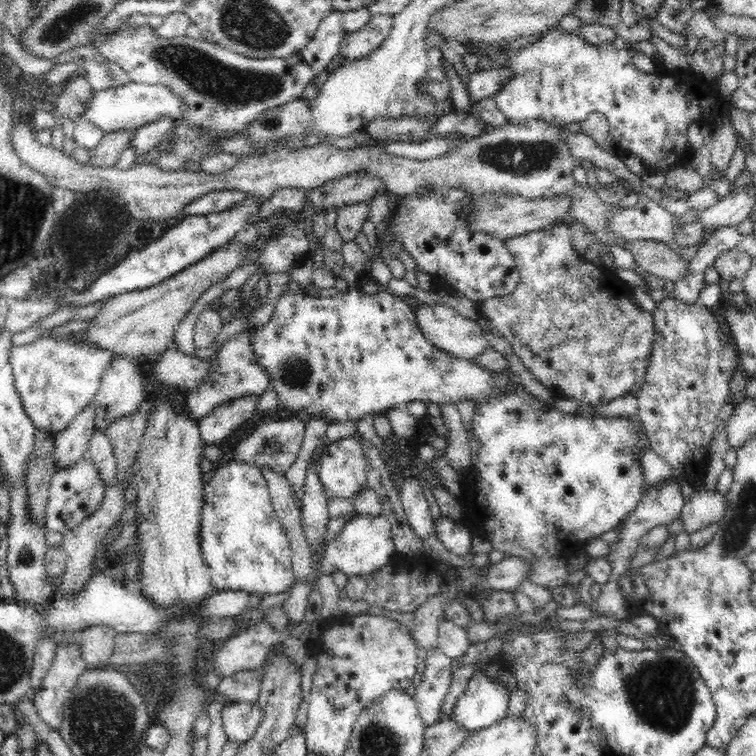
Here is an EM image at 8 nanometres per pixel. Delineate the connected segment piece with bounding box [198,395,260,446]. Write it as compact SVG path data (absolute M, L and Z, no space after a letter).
M250 395L225 402L213 408L207 417L204 417L198 428L203 445L220 445L220 443L236 428L240 428L255 413L256 404L260 395Z

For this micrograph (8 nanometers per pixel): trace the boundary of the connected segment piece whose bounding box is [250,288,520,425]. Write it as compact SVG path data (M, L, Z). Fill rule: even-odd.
M356 288L332 298L310 298L298 292L285 292L277 301L269 321L255 328L250 346L258 365L268 370L269 388L277 392L278 407L298 416L325 418L327 424L359 421L368 414L382 415L390 409L404 408L413 400L427 403L458 404L462 400L482 402L484 398L520 384L509 371L485 370L470 360L455 358L436 349L416 322L414 310L402 298L389 292L365 294Z

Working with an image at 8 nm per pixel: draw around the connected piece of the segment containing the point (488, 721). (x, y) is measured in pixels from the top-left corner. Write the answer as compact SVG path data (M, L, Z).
M482 670L475 678L466 682L466 686L465 692L458 698L452 716L469 734L488 728L508 715L511 691L502 681L492 679Z

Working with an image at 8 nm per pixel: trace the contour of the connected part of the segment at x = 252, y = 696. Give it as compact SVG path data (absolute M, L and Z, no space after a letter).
M241 670L222 677L219 684L216 691L230 702L254 702L259 699L261 692L260 676L256 677L253 670Z

